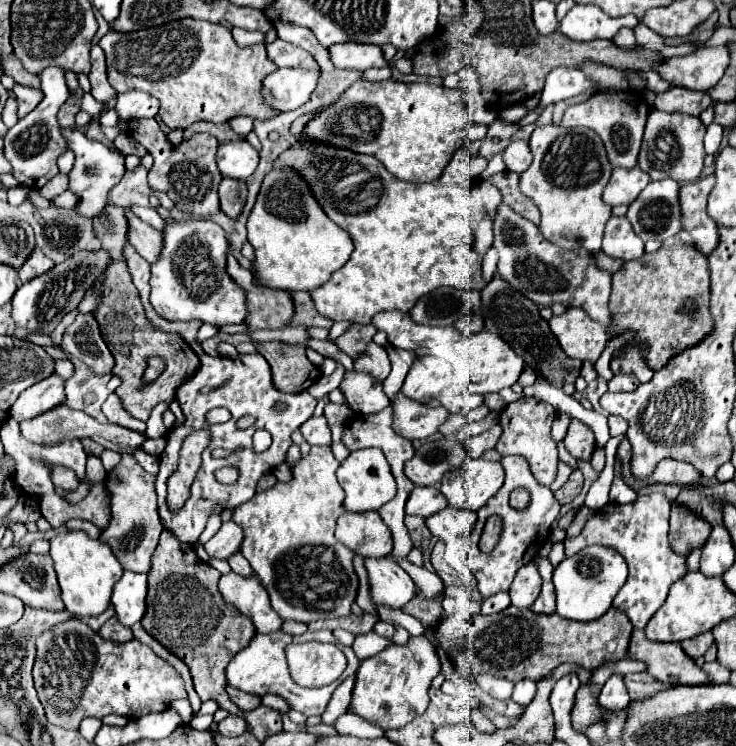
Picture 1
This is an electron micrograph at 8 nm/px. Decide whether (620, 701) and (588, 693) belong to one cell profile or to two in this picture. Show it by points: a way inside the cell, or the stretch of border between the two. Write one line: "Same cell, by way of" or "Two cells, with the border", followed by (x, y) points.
Two cells, with the border (609, 714), (609, 711), (599, 704), (599, 694), (605, 682), (613, 674), (624, 676)

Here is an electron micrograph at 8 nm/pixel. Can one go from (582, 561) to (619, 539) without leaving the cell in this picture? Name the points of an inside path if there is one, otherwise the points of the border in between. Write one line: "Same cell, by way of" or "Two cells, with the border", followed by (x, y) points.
Two cells, with the border (566, 557), (574, 556), (574, 553), (580, 552), (587, 546), (601, 545), (614, 548), (623, 556), (628, 566), (628, 578), (625, 582)

